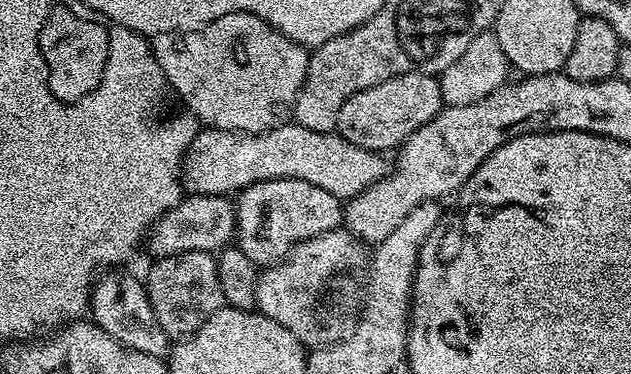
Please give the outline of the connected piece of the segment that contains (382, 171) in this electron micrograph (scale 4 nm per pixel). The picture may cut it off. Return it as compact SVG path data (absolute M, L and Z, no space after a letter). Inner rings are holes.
M297 124L277 126L259 134L241 134L239 130L199 129L198 135L186 149L182 167L182 181L185 189L191 194L221 194L234 196L251 186L254 182L263 182L273 178L296 178L308 180L332 196L349 200L364 192L372 183L376 183L388 172L388 162L379 151L360 148L344 140L337 132L312 132Z

